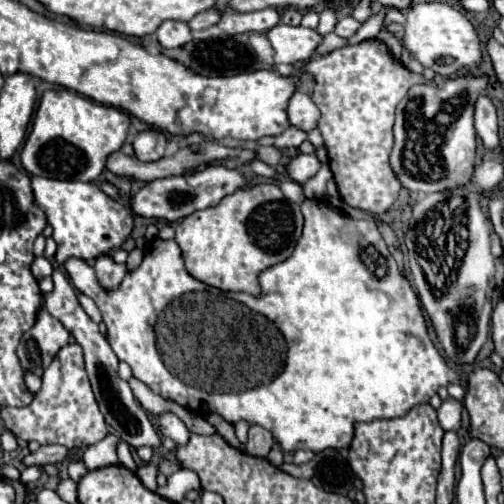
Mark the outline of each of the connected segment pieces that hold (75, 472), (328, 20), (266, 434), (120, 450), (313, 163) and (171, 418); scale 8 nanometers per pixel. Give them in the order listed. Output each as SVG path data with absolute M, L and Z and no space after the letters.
M73 460L68 466L68 475L76 483L88 472L87 467L83 462Z
M324 9L320 13L320 25L318 25L316 31L320 35L326 35L326 33L330 33L334 29L334 23L336 23L336 11L334 9Z
M250 425L250 435L248 435L248 443L246 443L246 453L248 455L266 457L272 443L274 443L274 437L268 429L264 429L260 425Z
M118 439L118 445L116 445L116 453L118 453L120 465L124 465L124 467L128 467L128 469L132 469L132 471L136 471L136 469L138 469L138 467L136 467L136 463L134 463L134 459L132 459L130 447L128 447L128 443L126 443L124 439Z
M300 153L288 161L286 169L288 169L290 179L294 179L296 183L306 183L310 177L314 177L318 173L320 161L316 159L316 155Z
M164 413L160 415L160 433L174 439L176 445L186 445L188 443L188 437L190 437L190 431L188 427L172 413Z

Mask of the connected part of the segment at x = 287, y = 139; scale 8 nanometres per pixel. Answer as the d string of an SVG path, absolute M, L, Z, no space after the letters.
M290 125L282 135L274 137L272 141L274 141L274 145L280 147L280 149L288 149L288 147L294 147L294 149L296 149L302 141L306 141L306 137L308 137L308 133L304 133L302 129L296 129L294 125Z

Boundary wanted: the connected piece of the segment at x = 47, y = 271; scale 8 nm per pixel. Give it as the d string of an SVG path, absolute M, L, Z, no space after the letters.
M36 257L34 263L32 263L32 275L40 281L42 277L50 277L54 271L52 263L46 259L46 257Z

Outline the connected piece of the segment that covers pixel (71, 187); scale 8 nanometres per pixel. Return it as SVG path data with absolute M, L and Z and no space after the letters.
M32 177L34 203L40 207L54 229L54 241L58 245L56 259L64 263L70 257L92 261L112 247L120 247L132 231L132 213L130 209L104 195L94 183L80 181L60 181L48 177Z

